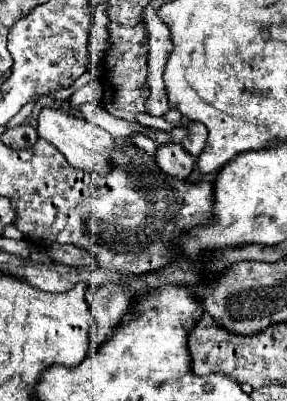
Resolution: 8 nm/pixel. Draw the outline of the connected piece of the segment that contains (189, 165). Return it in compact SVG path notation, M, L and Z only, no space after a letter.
M165 144L157 150L157 166L171 178L185 180L195 166L195 158L181 144Z

